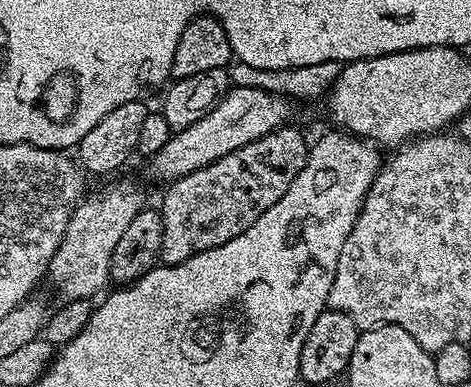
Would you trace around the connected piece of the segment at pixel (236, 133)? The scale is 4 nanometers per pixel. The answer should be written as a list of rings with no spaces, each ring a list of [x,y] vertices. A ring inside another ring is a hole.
[[[232,86],[224,99],[202,116],[202,120],[173,133],[171,140],[151,159],[152,170],[158,177],[167,180],[198,172],[198,168],[206,168],[206,164],[214,164],[214,160],[222,160],[222,156],[230,156],[230,152],[246,148],[246,144],[266,137],[279,126],[289,125],[288,106],[289,99],[277,94],[262,92],[258,88]]]

